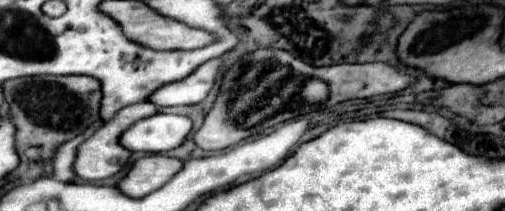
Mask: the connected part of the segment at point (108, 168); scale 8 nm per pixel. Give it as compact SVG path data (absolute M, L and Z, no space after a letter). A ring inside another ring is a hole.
M142 101L142 103L134 103L134 105L128 105L126 109L120 109L108 123L104 123L92 137L88 137L80 147L78 147L78 157L74 161L74 173L76 177L84 179L84 181L98 181L98 179L106 179L106 177L112 177L116 175L130 159L130 151L124 149L120 145L120 135L138 119L144 119L144 117L150 117L158 113L158 107L150 101Z

